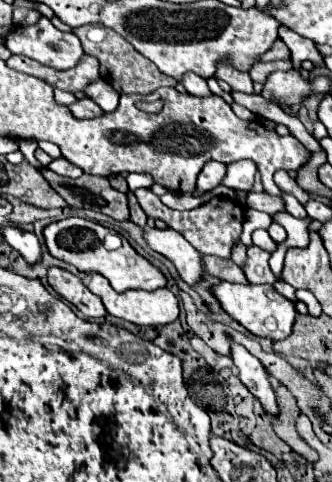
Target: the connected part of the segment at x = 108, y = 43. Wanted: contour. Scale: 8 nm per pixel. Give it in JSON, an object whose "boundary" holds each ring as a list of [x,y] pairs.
{"boundary":[[[78,27],[74,29],[74,33],[78,35],[78,39],[82,41],[82,49],[84,53],[96,57],[100,61],[100,75],[106,83],[112,83],[112,87],[120,93],[120,95],[128,95],[128,93],[134,93],[134,95],[148,95],[152,91],[156,91],[158,87],[164,87],[164,85],[176,85],[178,81],[160,73],[158,67],[150,61],[150,59],[144,59],[144,55],[140,55],[128,41],[124,41],[122,37],[116,37],[112,31],[110,37],[104,37],[102,41],[92,41],[88,39],[88,31],[90,27]]]}

